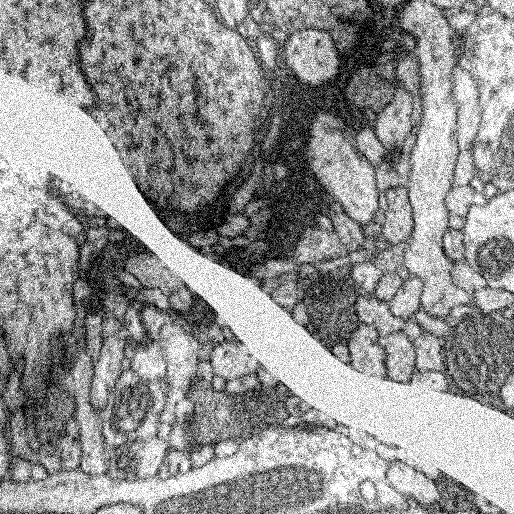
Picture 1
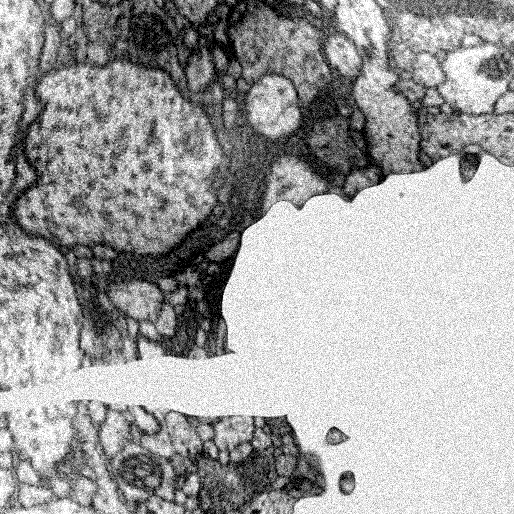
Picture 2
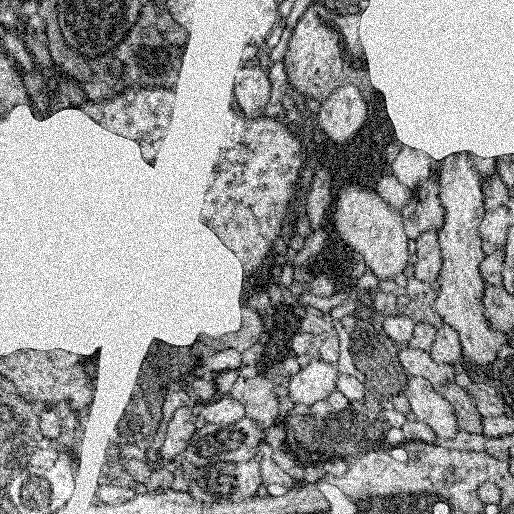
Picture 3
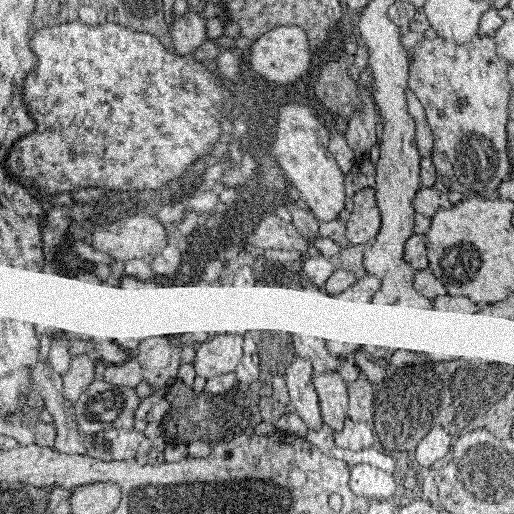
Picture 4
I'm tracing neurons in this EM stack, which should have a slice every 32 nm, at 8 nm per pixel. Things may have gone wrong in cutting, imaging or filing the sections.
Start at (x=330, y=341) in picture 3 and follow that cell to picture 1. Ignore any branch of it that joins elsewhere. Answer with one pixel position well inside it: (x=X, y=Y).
(x=288, y=295)

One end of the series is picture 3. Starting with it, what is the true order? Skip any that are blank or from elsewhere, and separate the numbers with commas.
3, 1, 4, 2

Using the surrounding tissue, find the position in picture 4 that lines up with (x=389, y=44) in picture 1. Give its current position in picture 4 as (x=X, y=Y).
(x=353, y=46)

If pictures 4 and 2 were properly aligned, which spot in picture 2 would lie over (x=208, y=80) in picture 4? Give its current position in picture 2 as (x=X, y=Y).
(x=212, y=135)

